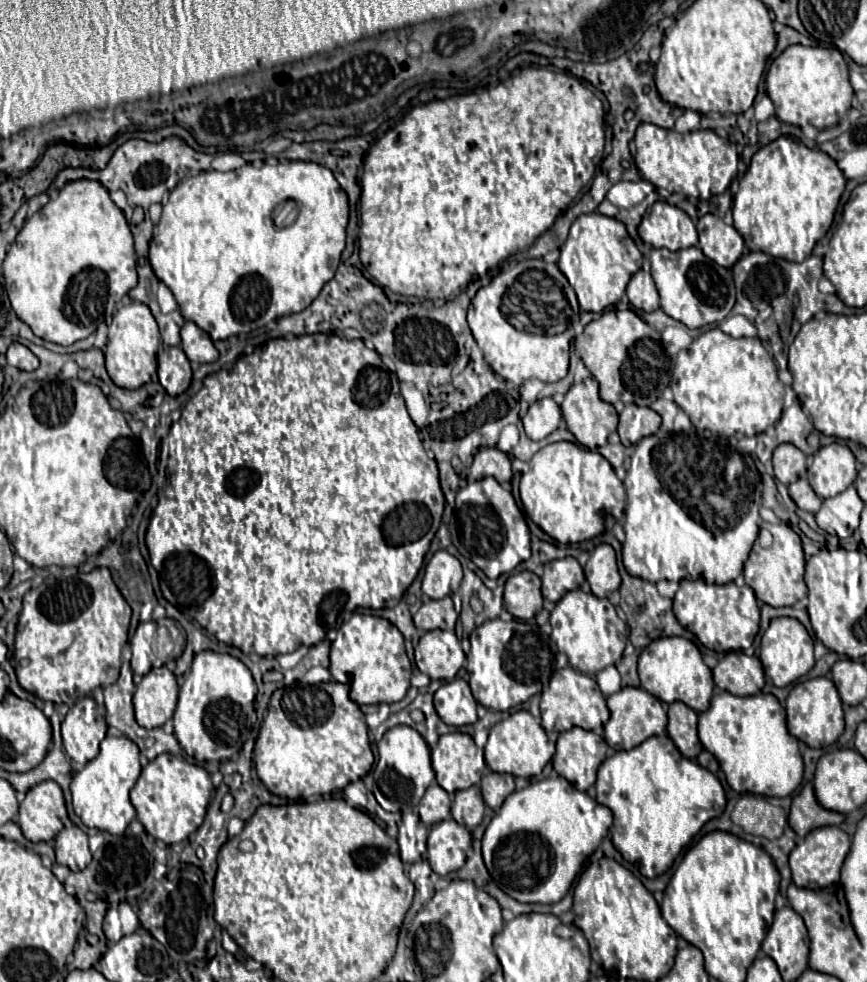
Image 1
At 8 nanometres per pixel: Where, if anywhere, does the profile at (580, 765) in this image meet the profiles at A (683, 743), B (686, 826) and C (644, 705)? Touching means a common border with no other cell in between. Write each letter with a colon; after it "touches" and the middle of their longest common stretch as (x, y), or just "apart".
A: apart
B: touches (597, 770)
C: touches (606, 742)

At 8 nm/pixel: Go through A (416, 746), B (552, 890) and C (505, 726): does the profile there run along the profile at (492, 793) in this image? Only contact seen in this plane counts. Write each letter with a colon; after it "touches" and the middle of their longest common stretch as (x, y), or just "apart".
A: apart
B: touches (503, 801)
C: touches (500, 773)

